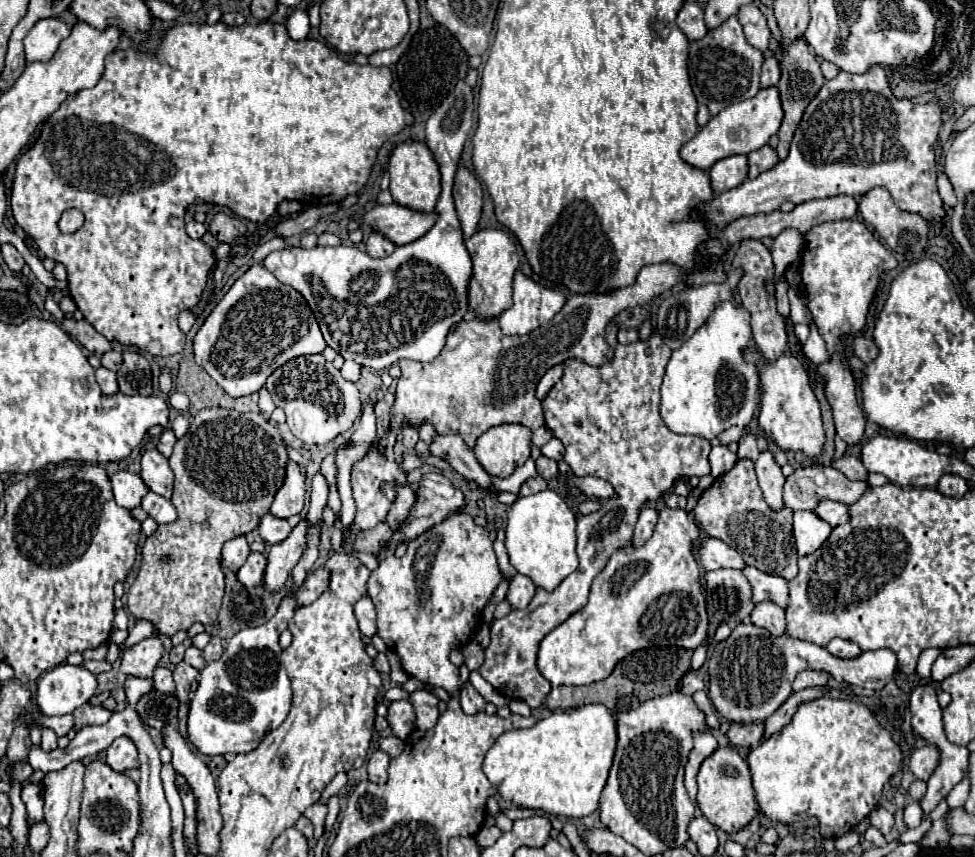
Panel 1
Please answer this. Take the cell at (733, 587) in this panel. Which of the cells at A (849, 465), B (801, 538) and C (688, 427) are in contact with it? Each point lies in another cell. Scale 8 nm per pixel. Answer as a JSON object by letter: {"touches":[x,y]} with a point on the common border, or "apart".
{"A":"apart","B":"apart","C":"apart"}

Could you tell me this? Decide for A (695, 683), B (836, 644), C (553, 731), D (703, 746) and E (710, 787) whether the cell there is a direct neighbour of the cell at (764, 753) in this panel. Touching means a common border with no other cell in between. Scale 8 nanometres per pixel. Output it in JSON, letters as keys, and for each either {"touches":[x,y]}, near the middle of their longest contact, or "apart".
{"A":"apart","B":"apart","C":"apart","D":"apart","E":{"touches":[752,784]}}

